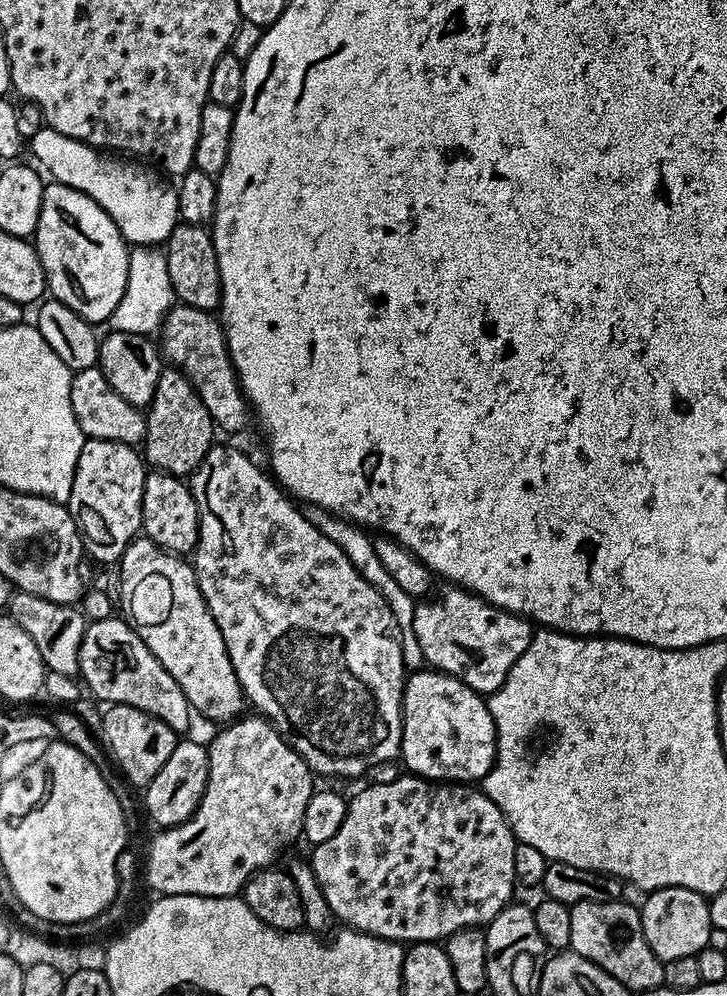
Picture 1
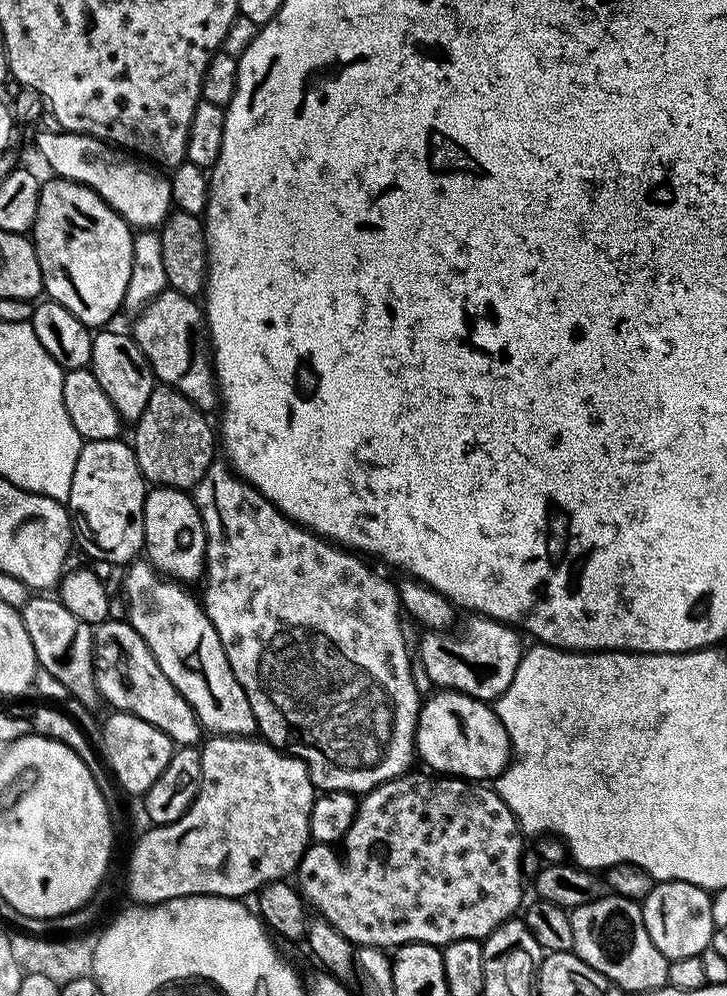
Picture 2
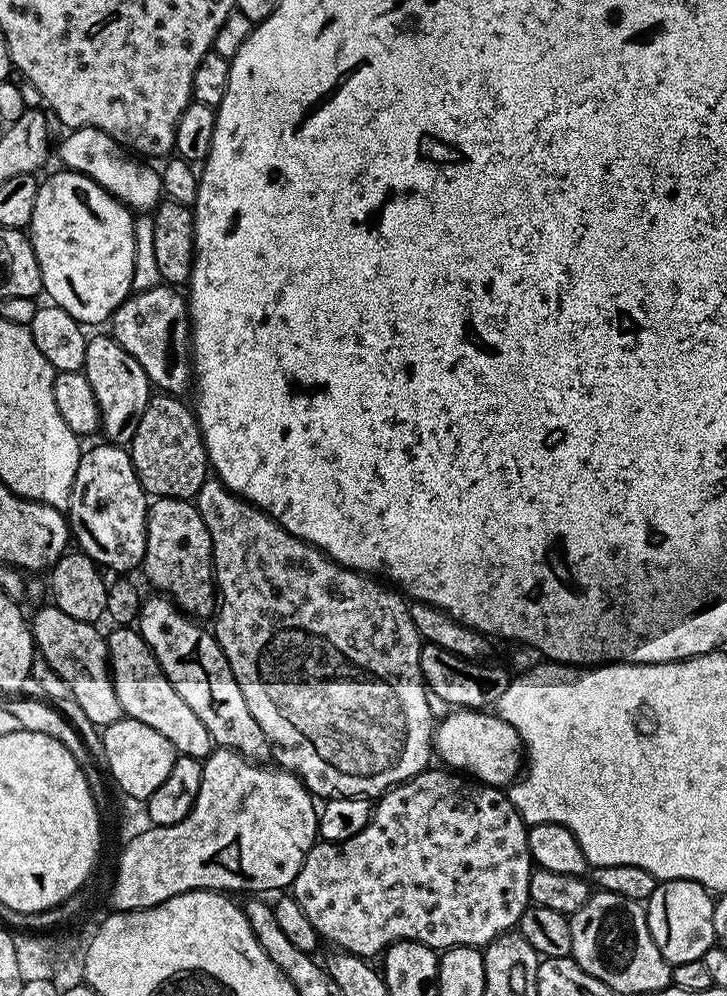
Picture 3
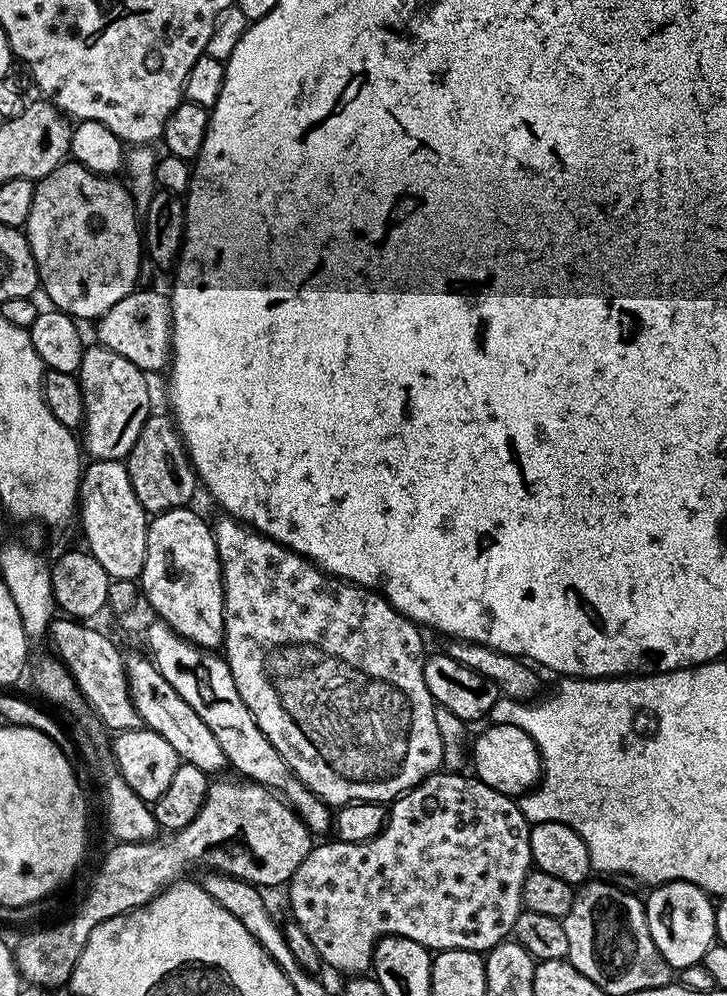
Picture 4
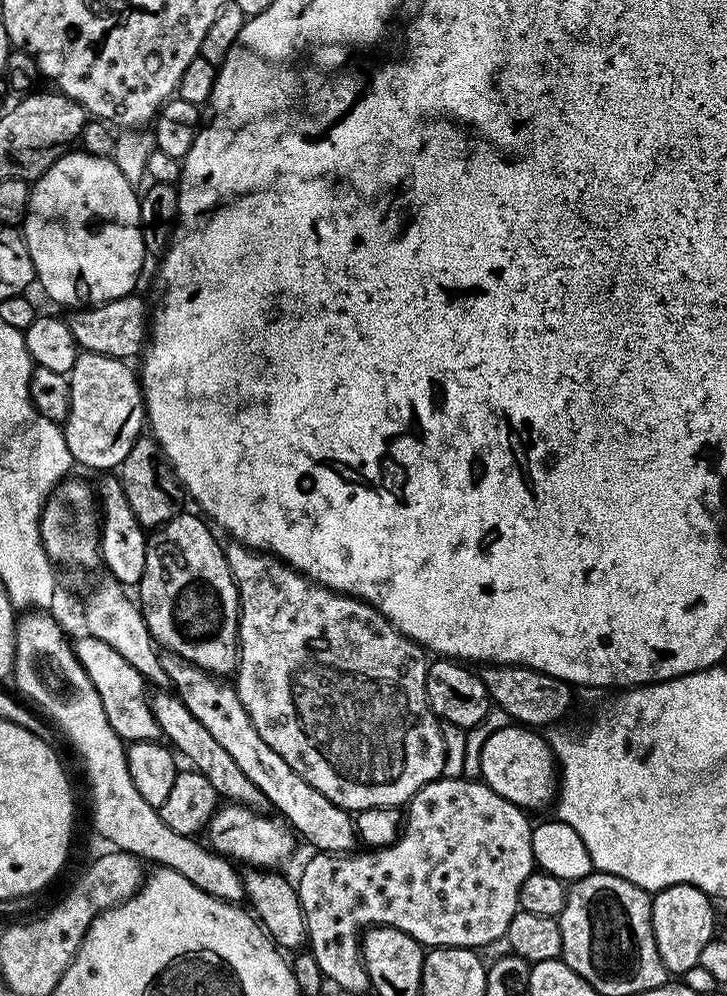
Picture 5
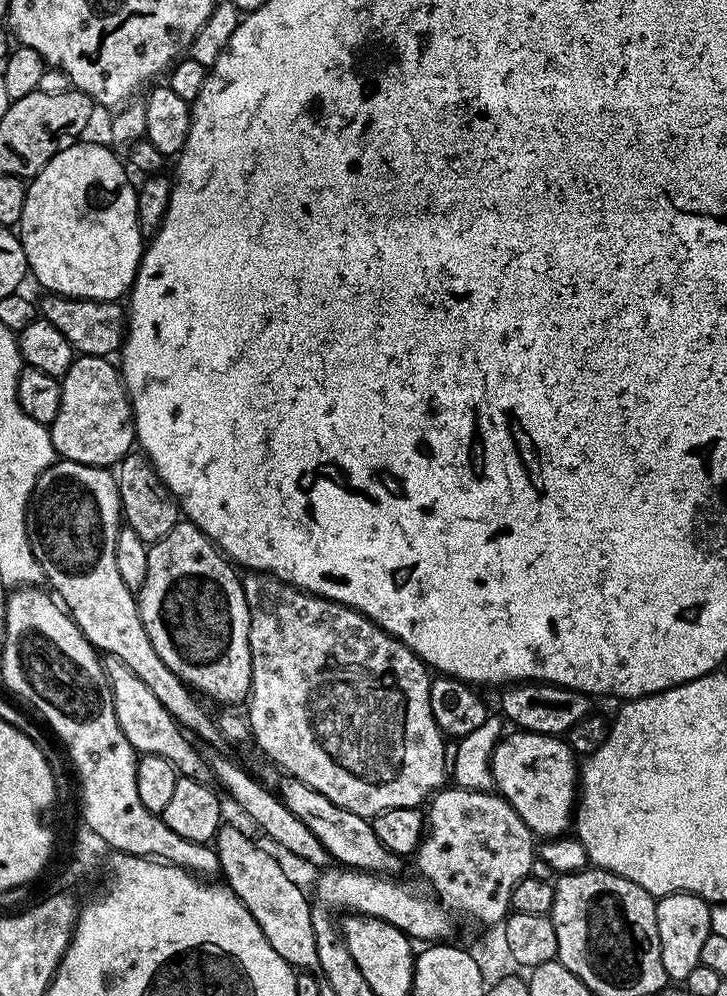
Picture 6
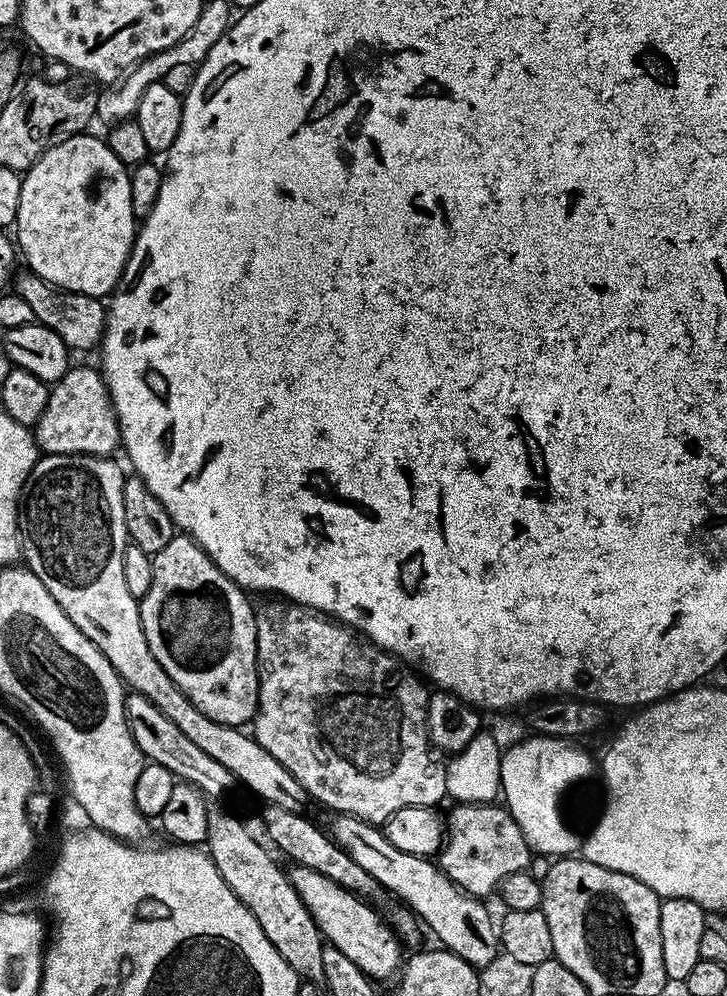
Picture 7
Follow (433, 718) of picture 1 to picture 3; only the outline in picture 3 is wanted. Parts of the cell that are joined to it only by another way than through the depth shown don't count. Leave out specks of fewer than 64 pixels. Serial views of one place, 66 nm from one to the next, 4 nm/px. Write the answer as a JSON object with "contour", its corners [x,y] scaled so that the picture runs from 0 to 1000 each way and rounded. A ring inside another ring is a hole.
{"contour":[[[622,713],[618,716],[598,732],[598,758],[607,759],[618,772],[648,777],[662,787],[703,788],[717,778],[724,763],[721,746],[715,744],[713,733],[671,713]]]}

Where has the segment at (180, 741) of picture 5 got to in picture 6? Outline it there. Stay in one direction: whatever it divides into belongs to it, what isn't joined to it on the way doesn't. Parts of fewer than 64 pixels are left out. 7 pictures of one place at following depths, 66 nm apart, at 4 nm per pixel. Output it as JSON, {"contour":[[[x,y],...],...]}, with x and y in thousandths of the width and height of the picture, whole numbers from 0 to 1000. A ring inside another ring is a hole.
{"contour":[[[314,759],[290,760],[289,775],[294,780],[296,786],[305,792],[307,798],[320,803],[382,850],[391,855],[398,855],[402,859],[409,859],[413,863],[420,863],[424,867],[431,867],[435,873],[444,872],[447,869],[458,866],[457,859],[443,849],[443,845],[437,845],[437,841],[432,841],[432,836],[426,834],[426,829],[421,829],[421,825],[415,825],[415,821],[410,821],[396,812],[385,803],[384,798],[378,794],[374,795],[363,787],[356,787],[338,772],[330,767],[323,767]]]}

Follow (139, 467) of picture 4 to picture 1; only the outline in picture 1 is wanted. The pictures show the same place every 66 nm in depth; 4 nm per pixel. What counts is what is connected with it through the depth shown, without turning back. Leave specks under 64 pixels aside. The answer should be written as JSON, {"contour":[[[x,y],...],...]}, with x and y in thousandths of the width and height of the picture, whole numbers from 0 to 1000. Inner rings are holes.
{"contour":[[[241,366],[221,368],[213,395],[202,411],[202,436],[195,454],[205,469],[249,480],[270,473],[294,445],[297,436],[287,413],[283,412],[270,389]]]}

